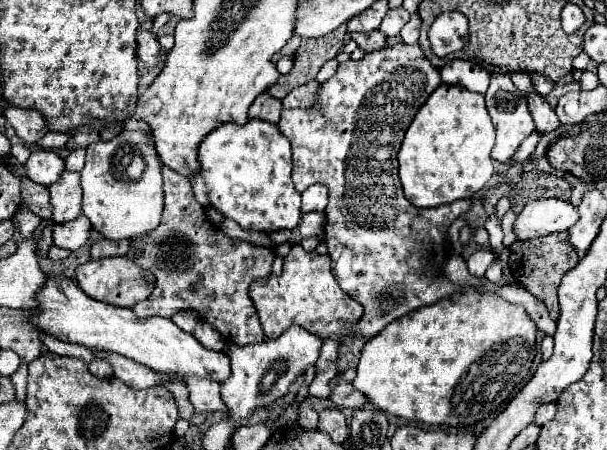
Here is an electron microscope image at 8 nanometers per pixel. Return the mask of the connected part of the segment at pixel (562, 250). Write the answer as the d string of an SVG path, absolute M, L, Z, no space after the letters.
M554 233L542 239L534 239L534 241L514 241L510 245L510 269L512 275L516 277L518 283L522 283L534 297L538 297L550 317L556 321L558 319L558 285L562 281L562 277L578 263L578 253L574 249L568 249L568 241L564 233Z

